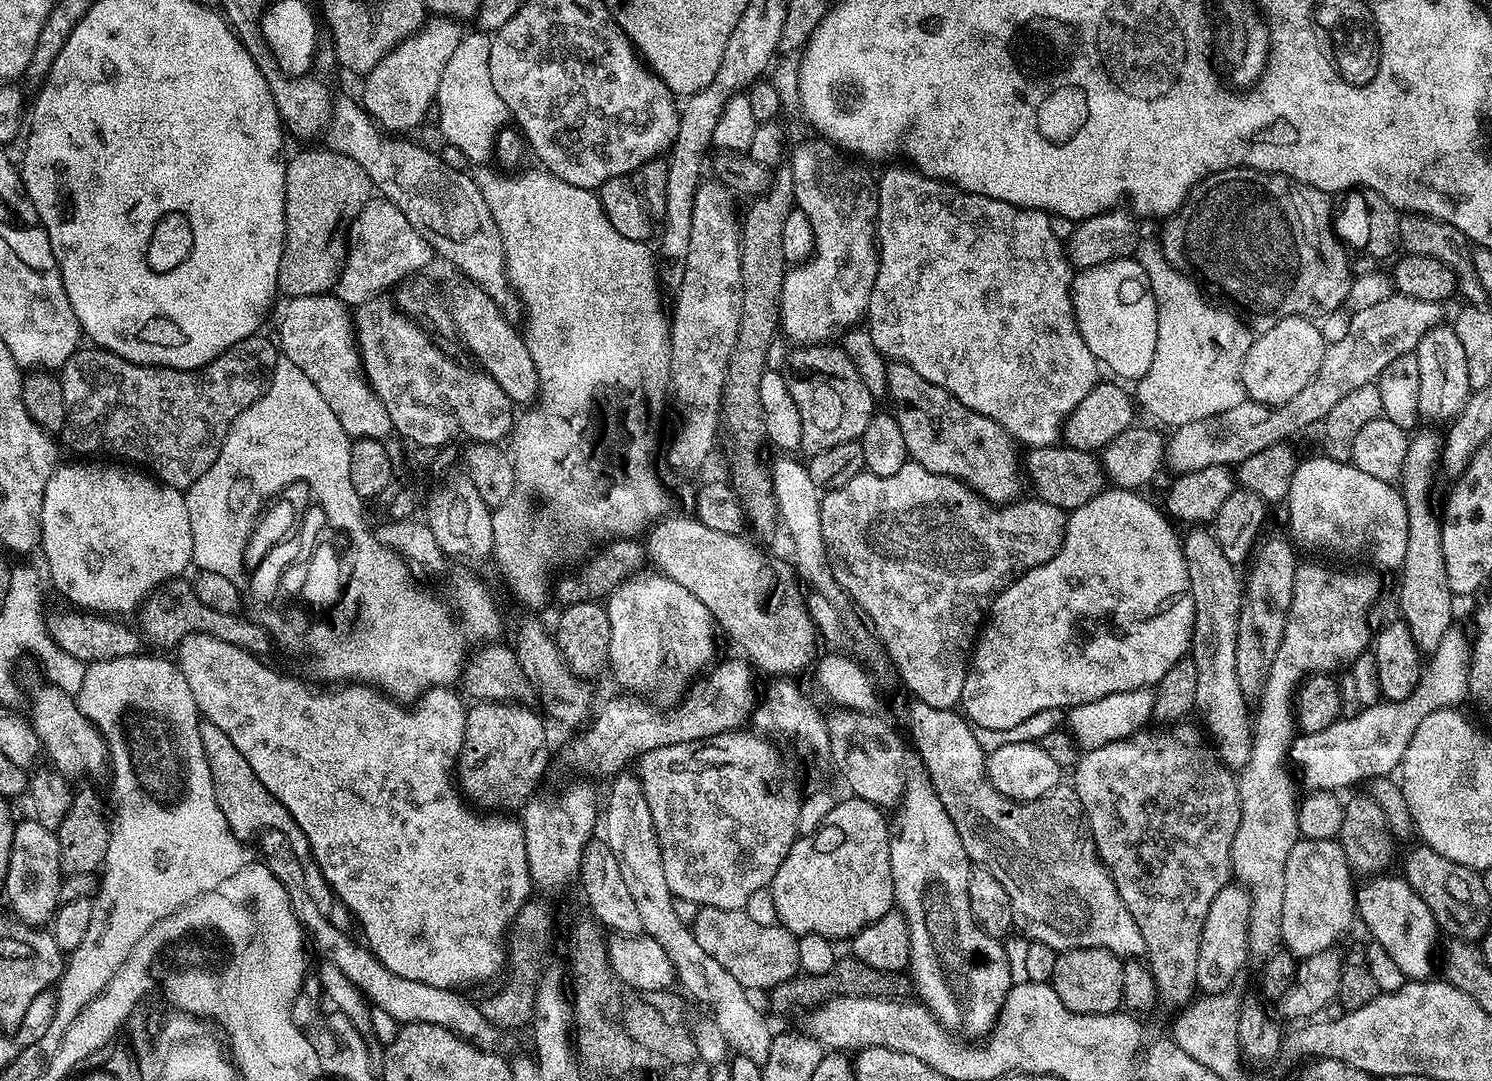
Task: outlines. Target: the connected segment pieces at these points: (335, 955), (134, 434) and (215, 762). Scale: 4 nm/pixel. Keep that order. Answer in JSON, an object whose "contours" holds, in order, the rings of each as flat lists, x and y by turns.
{"contours":[[[312,916,306,920,306,928,316,939,316,948,320,956,331,967,342,970,348,981,360,992,361,997,372,1008,381,1008,394,1018,397,1025,437,1024,451,1032,457,1032,465,1038,476,1038,486,1028,484,1015,475,1003,471,1004,459,991,450,988,430,986,426,982,414,982,410,978,402,978,402,974,394,974,394,970,386,970,371,948,359,939,351,940,340,928,335,928,324,916]],[[264,334,242,338,242,342,234,342,230,350,206,366,190,370,152,368,130,362,105,348,81,347,58,372,66,402,62,439,76,452,105,452,108,455,105,457,119,458,151,470,156,479,171,488,186,490,214,466,234,418,264,393,276,369,277,355,277,345,273,341,271,344]],[[207,722,200,725,200,737,206,762,210,766,214,794,218,798,222,814,226,814,226,822,232,833,242,842,248,842,255,832,260,832,263,828,273,828,288,839,288,844,298,859,307,861,310,856,308,836,302,832,302,826,294,822,290,810,286,810,286,806,282,806,282,802,278,802,278,798,274,798,274,794,270,794,270,790,266,790,266,786,258,782,258,774,250,770,250,762,242,758,238,746,234,746,234,742,230,742,230,738,226,738,225,732,218,730,218,726]]]}

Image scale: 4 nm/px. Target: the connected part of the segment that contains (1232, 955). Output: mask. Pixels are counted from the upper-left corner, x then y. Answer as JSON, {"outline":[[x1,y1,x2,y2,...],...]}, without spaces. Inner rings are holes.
{"outline":[[1229,886,1214,894,1214,902,1210,902,1210,914,1206,914,1206,926,1202,926,1202,946,1198,946,1198,978,1196,987,1204,994,1225,992,1237,983,1236,975,1250,960,1248,951,1248,919,1250,918,1250,900,1247,893,1239,886]]}

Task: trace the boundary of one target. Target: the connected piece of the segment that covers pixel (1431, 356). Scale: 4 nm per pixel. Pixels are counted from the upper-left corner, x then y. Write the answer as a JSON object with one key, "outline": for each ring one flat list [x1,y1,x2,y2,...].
{"outline":[[1437,322,1428,328,1418,342,1415,351,1418,358,1418,406,1421,417,1451,421,1459,416,1464,403,1472,395,1470,373,1466,370,1466,354,1462,342,1458,342,1455,327]]}

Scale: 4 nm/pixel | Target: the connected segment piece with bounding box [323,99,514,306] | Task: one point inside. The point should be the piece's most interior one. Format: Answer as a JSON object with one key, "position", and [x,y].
{"position":[446,206]}

